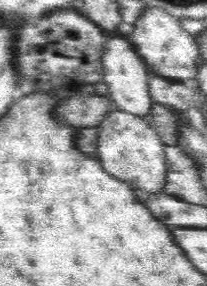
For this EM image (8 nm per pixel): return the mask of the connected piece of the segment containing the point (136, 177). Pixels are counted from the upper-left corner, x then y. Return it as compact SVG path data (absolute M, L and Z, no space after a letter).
M114 111L114 114L104 119L99 129L100 143L97 156L103 164L103 169L110 176L148 195L169 195L165 189L169 185L166 146L145 119Z

